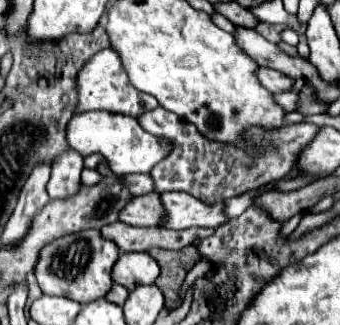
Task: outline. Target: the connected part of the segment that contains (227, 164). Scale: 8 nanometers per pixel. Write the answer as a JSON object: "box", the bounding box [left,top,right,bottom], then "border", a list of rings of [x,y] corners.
{"box":[138,107,319,205],"border":[[[161,107],[145,112],[145,115],[138,117],[138,122],[147,132],[166,138],[173,144],[173,153],[154,166],[150,172],[155,181],[155,191],[187,191],[199,201],[205,201],[205,205],[217,205],[229,197],[261,189],[271,181],[285,177],[293,169],[301,149],[313,139],[319,129],[317,125],[309,123],[283,125],[281,129],[273,129],[273,133],[261,133],[261,129],[245,129],[245,141],[261,141],[261,145],[269,145],[265,153],[249,157],[245,149],[233,149],[233,145],[221,145],[217,141],[201,137],[195,125],[189,125],[185,119]]]}

